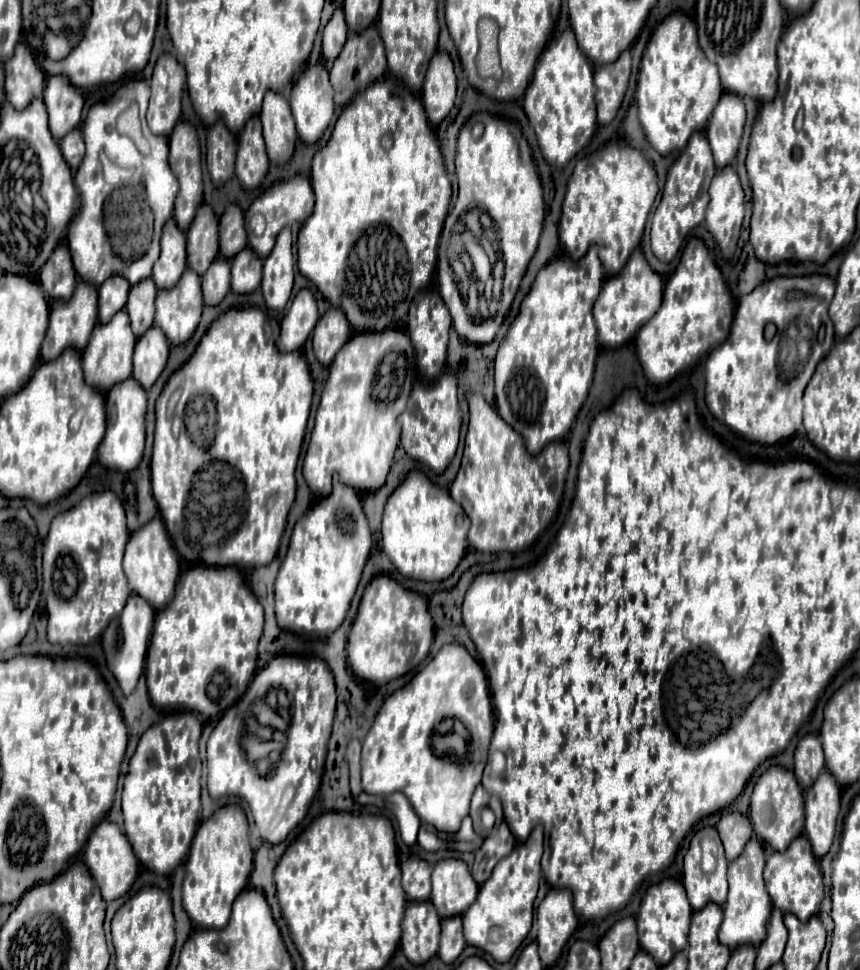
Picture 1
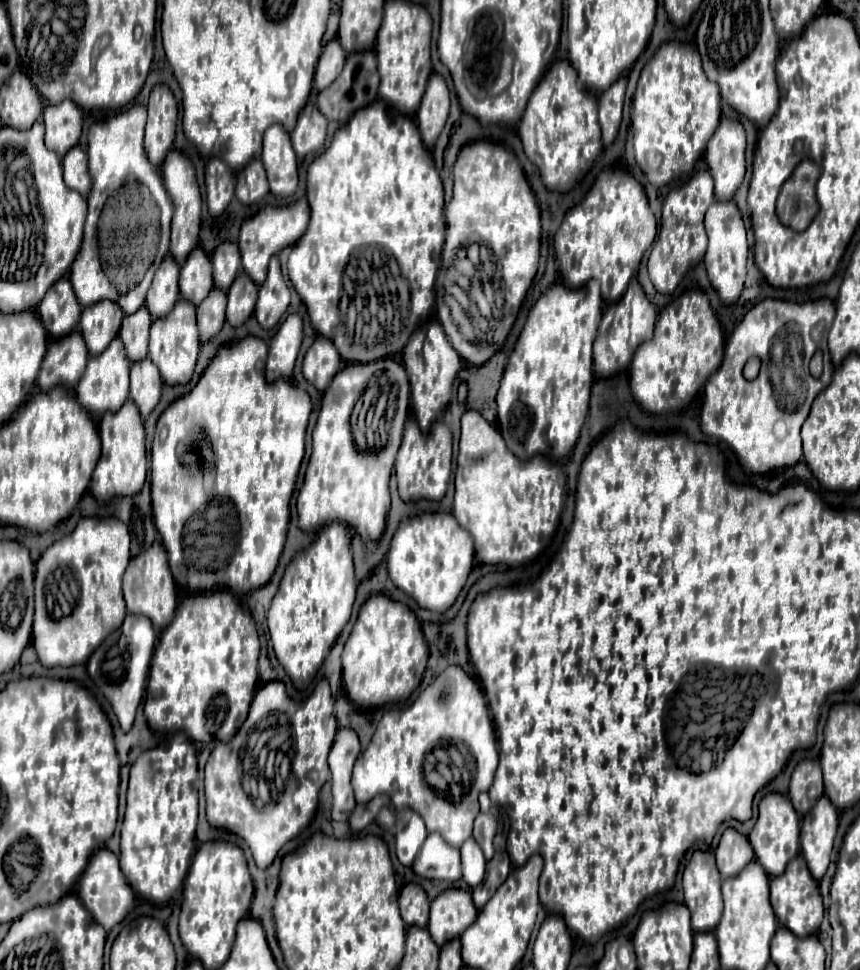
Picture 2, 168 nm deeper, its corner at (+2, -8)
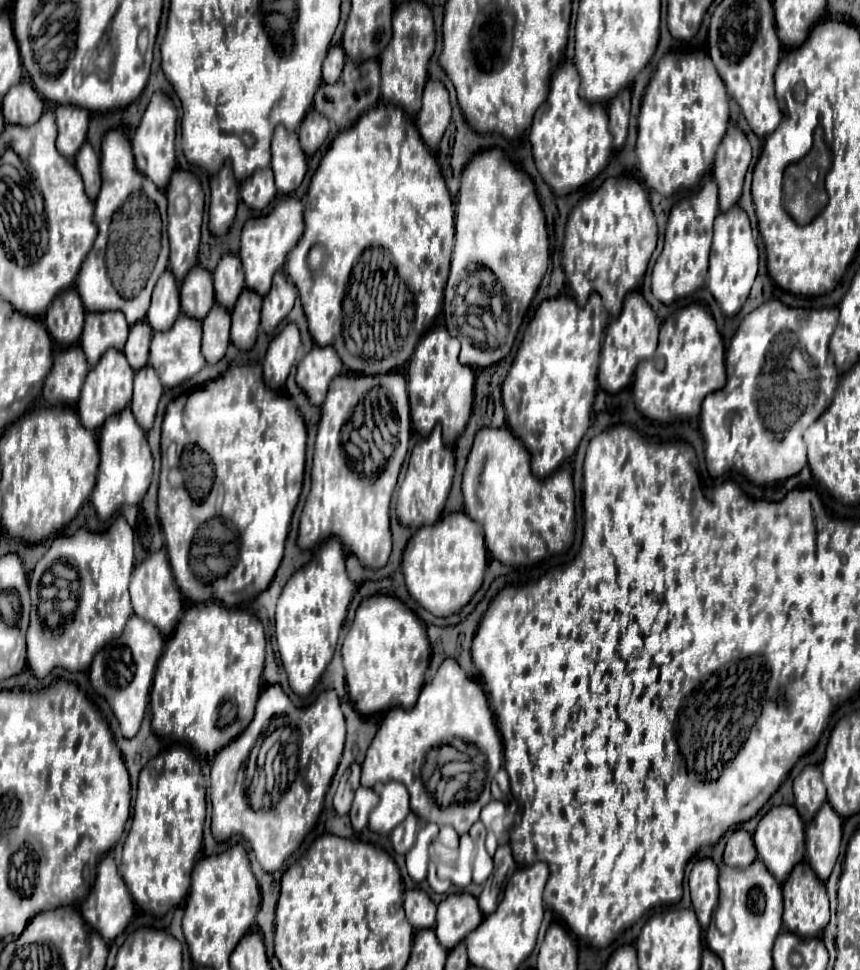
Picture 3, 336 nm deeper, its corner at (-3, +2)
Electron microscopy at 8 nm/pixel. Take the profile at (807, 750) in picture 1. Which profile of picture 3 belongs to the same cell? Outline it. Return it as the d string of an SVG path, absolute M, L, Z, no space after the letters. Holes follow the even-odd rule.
M807 766L793 782L795 808L799 810L805 824L809 824L819 808L827 802L827 794L823 790L823 780L819 774L819 766Z

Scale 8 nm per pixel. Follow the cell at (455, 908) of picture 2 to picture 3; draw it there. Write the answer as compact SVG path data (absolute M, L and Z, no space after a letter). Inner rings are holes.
M471 894L447 896L437 908L437 940L445 950L453 950L483 922L477 900Z

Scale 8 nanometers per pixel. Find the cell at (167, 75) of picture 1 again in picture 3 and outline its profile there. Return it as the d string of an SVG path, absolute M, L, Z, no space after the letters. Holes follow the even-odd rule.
M157 92L137 130L131 134L131 148L133 148L133 154L135 154L135 168L139 174L147 176L159 190L165 190L169 180L171 180L171 174L175 170L175 134L177 134L177 110L175 110L175 104L161 92Z

